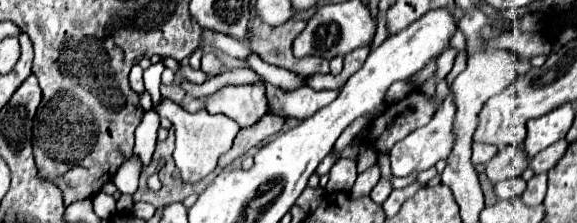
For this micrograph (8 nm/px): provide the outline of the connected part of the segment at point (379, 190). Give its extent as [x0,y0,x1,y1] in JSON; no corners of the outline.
[369,155,393,205]

